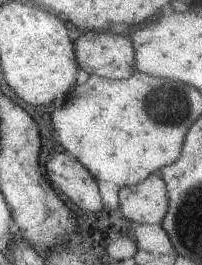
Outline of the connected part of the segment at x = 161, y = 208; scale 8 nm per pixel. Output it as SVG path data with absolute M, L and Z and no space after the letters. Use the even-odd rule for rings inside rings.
M154 173L139 184L120 188L118 197L127 225L160 225L169 208L165 181Z

